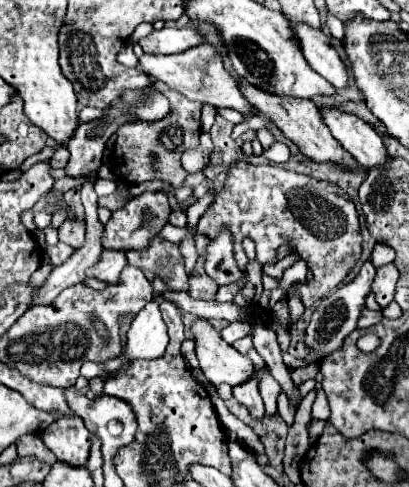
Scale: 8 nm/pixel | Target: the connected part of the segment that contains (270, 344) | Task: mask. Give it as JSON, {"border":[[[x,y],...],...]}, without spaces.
{"border":[[[253,326],[253,346],[255,350],[265,358],[265,364],[271,372],[271,376],[281,384],[283,392],[291,398],[291,404],[295,404],[299,388],[291,382],[291,372],[281,360],[281,348],[277,344],[277,336],[267,326]]]}

